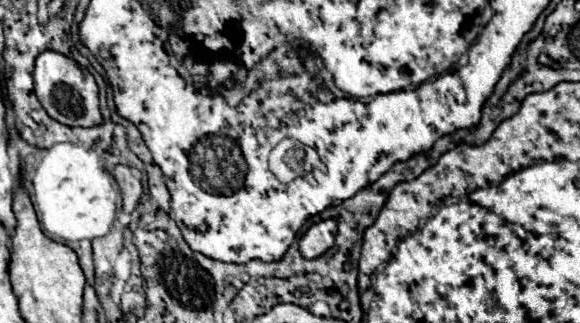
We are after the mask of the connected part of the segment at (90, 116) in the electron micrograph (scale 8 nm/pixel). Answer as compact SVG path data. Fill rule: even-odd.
M47 50L39 54L35 62L33 80L35 80L35 94L53 120L65 126L83 126L83 128L103 124L103 116L99 110L99 88L87 68L81 68L77 62L73 62L63 54Z

